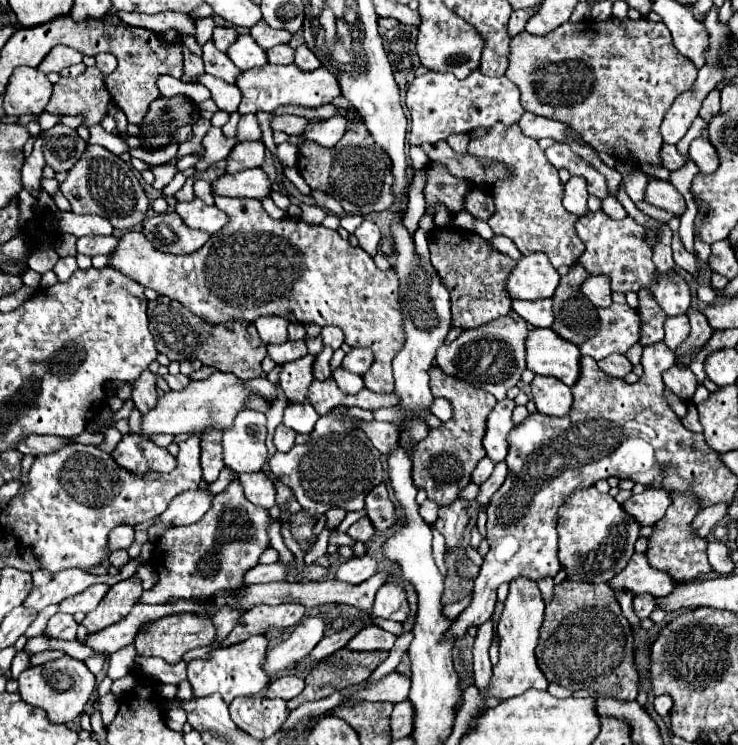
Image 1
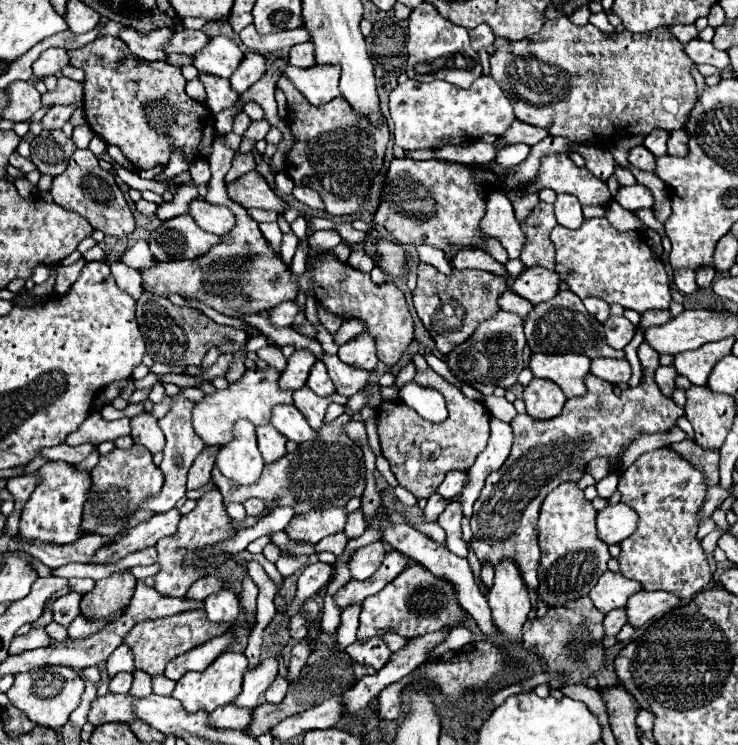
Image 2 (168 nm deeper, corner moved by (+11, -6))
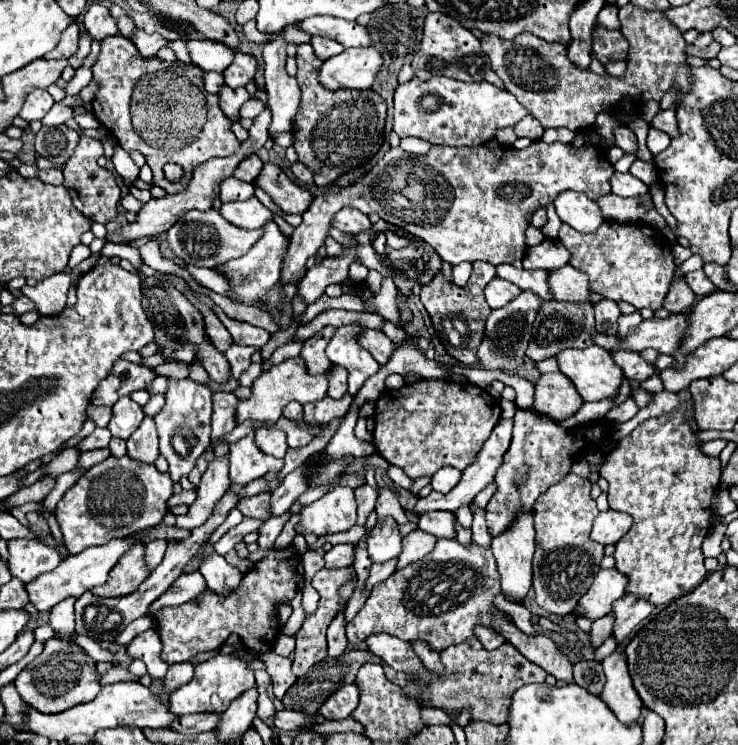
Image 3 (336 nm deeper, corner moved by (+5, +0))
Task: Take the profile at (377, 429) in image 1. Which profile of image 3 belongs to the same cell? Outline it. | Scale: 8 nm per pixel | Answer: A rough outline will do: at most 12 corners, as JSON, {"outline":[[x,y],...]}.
{"outline":[[388,468],[394,484],[408,490],[410,480],[400,468]]}

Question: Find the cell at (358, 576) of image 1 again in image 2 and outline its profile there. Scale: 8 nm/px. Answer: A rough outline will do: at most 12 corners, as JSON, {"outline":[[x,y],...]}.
{"outline":[[382,540],[354,552],[350,572],[366,580],[386,556]]}

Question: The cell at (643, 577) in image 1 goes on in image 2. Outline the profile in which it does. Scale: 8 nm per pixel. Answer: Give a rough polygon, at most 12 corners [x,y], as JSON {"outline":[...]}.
{"outline":[[606,570],[590,590],[592,604],[608,614],[624,608],[636,580]]}

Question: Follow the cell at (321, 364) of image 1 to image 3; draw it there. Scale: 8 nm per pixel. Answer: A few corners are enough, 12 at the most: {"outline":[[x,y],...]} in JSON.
{"outline":[[340,366],[330,368],[328,396],[346,394],[348,372]]}

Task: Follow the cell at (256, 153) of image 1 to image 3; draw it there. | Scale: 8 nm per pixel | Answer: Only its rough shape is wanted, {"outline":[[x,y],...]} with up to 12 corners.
{"outline":[[256,154],[244,158],[236,166],[234,176],[254,182],[262,170]]}

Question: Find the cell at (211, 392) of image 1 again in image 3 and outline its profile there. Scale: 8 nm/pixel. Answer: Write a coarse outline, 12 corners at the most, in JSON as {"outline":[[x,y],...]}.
{"outline":[[300,356],[262,370],[236,406],[236,424],[276,424],[296,400],[326,396],[326,374]]}

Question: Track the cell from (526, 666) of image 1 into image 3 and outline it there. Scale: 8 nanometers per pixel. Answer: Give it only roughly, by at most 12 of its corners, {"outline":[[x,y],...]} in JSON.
{"outline":[[520,514],[492,554],[502,594],[522,602],[532,586],[536,530]]}

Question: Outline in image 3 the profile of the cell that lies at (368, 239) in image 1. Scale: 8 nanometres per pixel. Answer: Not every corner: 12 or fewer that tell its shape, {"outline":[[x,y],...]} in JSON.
{"outline":[[342,208],[332,226],[348,234],[372,228],[368,216],[356,208]]}

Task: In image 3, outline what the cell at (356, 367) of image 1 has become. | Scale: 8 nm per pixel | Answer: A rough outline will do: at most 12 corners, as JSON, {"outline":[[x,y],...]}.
{"outline":[[364,328],[358,344],[386,364],[394,344],[382,330]]}

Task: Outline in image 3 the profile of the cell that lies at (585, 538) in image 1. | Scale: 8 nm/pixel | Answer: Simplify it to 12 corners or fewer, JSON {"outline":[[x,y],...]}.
{"outline":[[590,480],[534,506],[534,592],[566,616],[600,570]]}

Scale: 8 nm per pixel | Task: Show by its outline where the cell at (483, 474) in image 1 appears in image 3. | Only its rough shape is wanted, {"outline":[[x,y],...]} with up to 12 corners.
{"outline":[[446,466],[434,474],[430,484],[446,494],[456,486],[460,474]]}

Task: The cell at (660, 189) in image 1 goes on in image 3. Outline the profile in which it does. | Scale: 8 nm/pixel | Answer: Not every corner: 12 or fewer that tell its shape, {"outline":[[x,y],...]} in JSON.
{"outline":[[616,172],[610,178],[616,196],[636,198],[648,186],[632,174]]}

